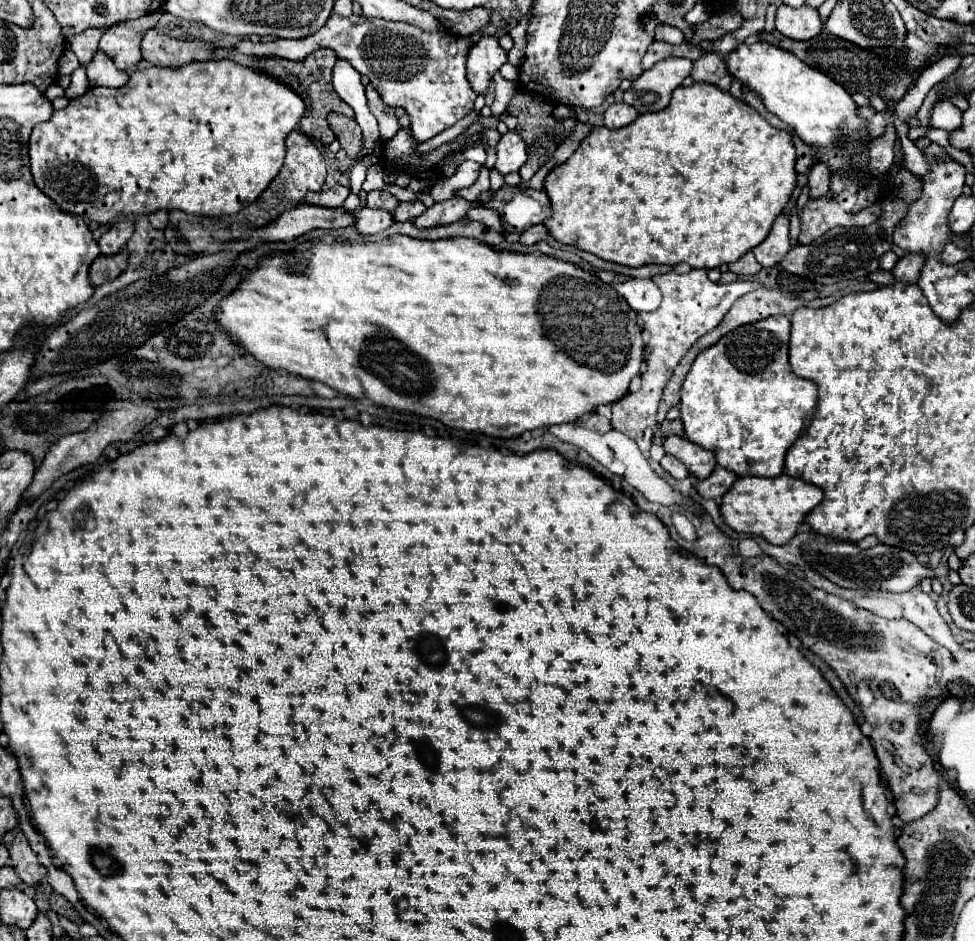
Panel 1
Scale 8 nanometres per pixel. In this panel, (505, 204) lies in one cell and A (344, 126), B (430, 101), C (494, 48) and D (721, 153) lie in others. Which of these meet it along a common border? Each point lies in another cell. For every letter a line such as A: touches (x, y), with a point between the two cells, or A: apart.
A: apart
B: apart
C: apart
D: touches (550, 204)

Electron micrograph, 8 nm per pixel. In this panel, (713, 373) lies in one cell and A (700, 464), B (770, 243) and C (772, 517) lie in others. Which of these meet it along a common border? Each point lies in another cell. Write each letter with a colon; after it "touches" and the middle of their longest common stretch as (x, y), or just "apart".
A: touches (703, 448)
B: apart
C: touches (761, 476)

